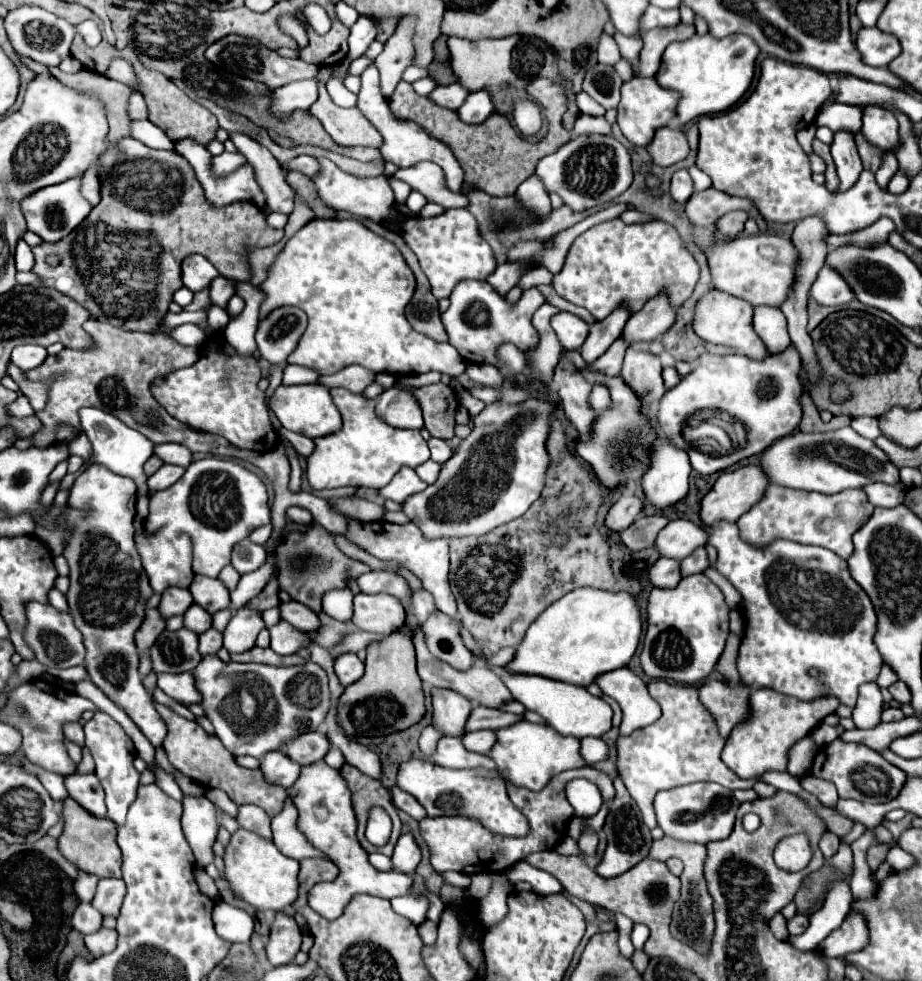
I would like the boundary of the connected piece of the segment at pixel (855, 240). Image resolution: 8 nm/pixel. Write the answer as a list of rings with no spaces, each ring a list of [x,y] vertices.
[[[880,218],[872,226],[868,226],[864,230],[858,230],[858,232],[852,232],[852,234],[844,234],[844,236],[830,234],[828,246],[830,248],[838,248],[838,246],[846,246],[846,244],[880,246],[882,242],[888,242],[888,236],[890,236],[892,230],[894,230],[894,222],[890,218]]]

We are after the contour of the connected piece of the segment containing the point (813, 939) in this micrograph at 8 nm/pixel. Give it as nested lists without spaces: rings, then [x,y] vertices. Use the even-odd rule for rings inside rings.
[[[834,882],[830,886],[824,906],[810,916],[808,930],[800,936],[790,936],[788,942],[794,948],[798,946],[800,950],[818,948],[818,944],[830,934],[830,930],[836,930],[842,924],[852,902],[854,902],[854,898],[852,898],[848,882]]]

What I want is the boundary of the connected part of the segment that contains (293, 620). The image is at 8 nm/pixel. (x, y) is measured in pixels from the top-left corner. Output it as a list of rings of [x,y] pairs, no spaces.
[[[288,602],[288,604],[280,604],[280,610],[282,610],[282,618],[286,622],[290,622],[292,626],[300,628],[300,630],[306,630],[306,632],[314,632],[322,626],[320,622],[320,616],[310,610],[308,606],[300,604],[300,602]]]

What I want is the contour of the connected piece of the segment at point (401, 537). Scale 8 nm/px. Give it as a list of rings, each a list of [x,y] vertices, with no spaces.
[[[342,514],[348,522],[346,530],[342,532],[342,536],[346,540],[350,540],[352,544],[356,544],[358,548],[362,548],[364,552],[380,558],[380,560],[396,560],[400,562],[404,568],[408,568],[410,572],[414,572],[424,588],[434,596],[436,606],[440,612],[448,614],[450,618],[458,616],[456,610],[456,602],[454,602],[454,594],[450,592],[450,584],[448,584],[448,538],[432,538],[428,540],[418,526],[414,526],[412,522],[406,526],[398,526],[398,524],[390,524],[386,520],[382,522],[362,522],[358,518],[352,518],[348,514]]]

